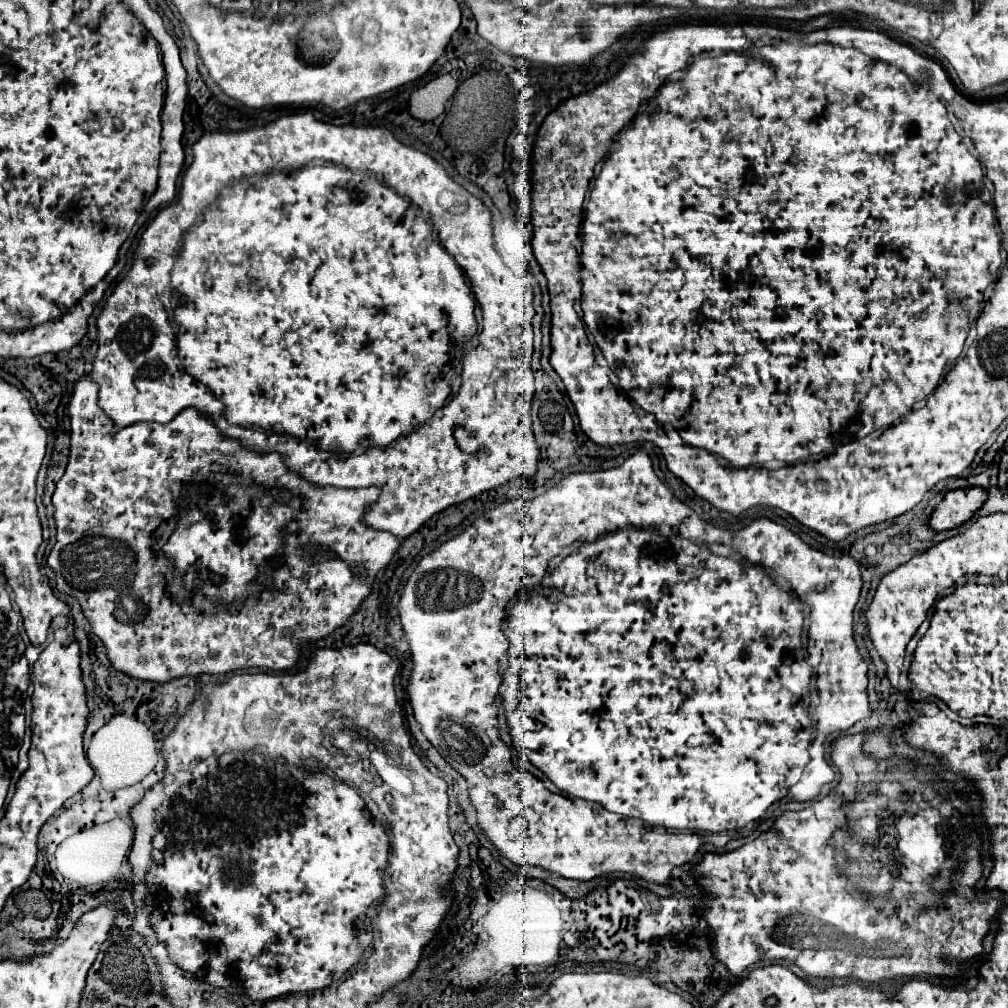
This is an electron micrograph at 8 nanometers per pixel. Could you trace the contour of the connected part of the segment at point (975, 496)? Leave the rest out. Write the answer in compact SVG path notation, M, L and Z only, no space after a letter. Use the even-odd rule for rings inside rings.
M966 488L952 490L944 496L944 500L936 506L930 516L930 530L942 532L950 528L958 528L966 520L974 516L974 512L986 502L986 492L982 488Z

